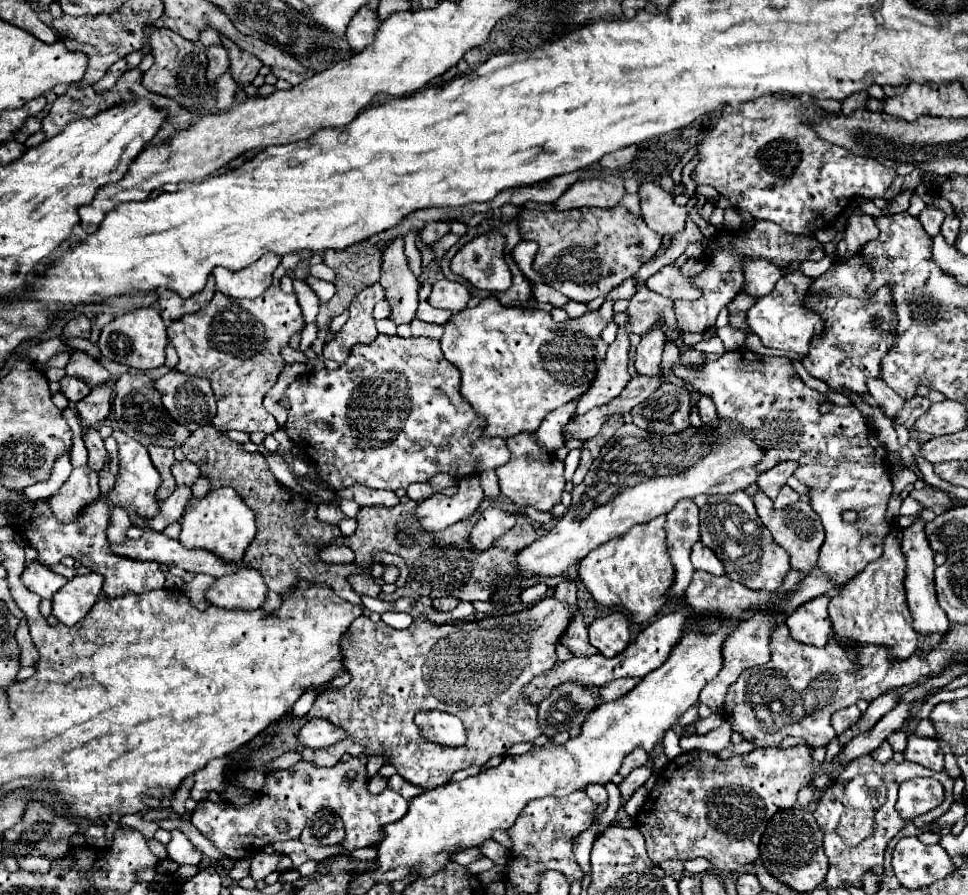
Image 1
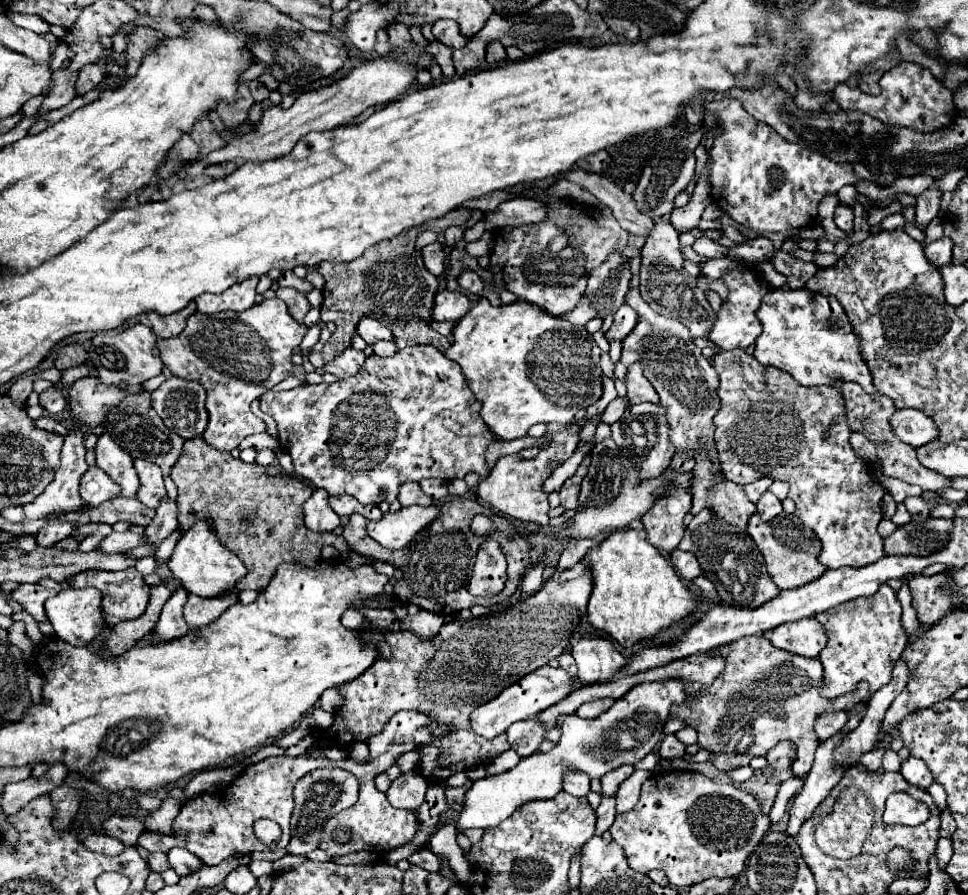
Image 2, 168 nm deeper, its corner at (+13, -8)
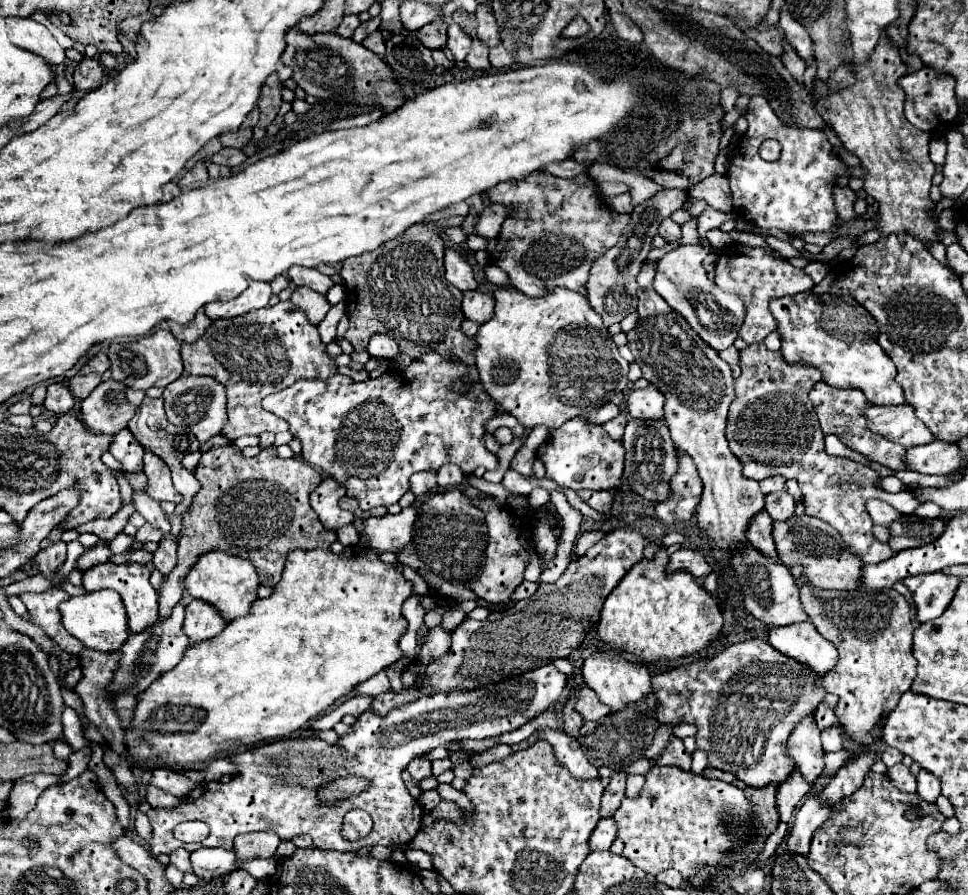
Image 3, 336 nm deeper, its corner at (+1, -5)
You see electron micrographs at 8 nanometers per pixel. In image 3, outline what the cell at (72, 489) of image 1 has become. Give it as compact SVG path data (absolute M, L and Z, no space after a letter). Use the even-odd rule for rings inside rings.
M60 540L60 542L50 544L48 548L40 550L40 552L36 554L34 560L38 562L40 572L42 572L46 578L52 578L54 570L56 570L56 568L66 560L66 542Z

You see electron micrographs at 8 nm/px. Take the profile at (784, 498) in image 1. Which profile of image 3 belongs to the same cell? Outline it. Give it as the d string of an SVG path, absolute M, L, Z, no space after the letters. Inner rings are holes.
M780 490L780 492L772 492L772 494L766 496L764 510L770 514L772 520L782 522L782 520L786 520L786 518L790 518L794 514L794 506L796 506L794 498L788 492Z

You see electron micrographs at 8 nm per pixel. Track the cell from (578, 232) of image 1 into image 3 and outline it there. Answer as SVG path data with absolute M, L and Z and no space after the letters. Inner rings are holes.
M534 172L522 182L500 182L488 192L492 202L512 208L498 234L492 262L510 276L516 290L526 296L544 296L562 286L586 296L592 264L618 242L630 224L630 214L614 212L594 194L592 184L596 182L588 174L564 180L548 172Z

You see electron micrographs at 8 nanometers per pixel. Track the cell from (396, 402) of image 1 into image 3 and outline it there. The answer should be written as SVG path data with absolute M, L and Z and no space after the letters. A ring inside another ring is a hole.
M428 352L428 354L422 354L420 358L412 360L410 366L406 366L406 368L400 372L400 382L398 382L398 376L392 374L392 372L384 372L380 378L368 378L368 380L364 380L364 382L354 382L350 376L342 376L342 374L334 374L334 376L330 376L330 378L326 378L326 380L298 380L294 386L288 386L288 388L284 388L284 390L280 390L280 392L276 392L276 394L266 396L266 398L262 400L262 406L264 406L268 412L272 412L272 414L284 418L284 420L290 424L290 432L292 432L292 436L294 436L296 440L300 440L300 444L302 444L302 458L304 458L308 464L312 464L314 468L322 470L326 476L334 478L340 486L344 486L348 496L358 498L362 510L370 510L370 508L376 508L376 506L390 506L390 504L396 504L396 502L408 492L408 478L410 478L414 472L420 472L420 470L434 470L434 472L436 472L436 470L438 470L440 466L444 466L444 464L456 464L456 466L462 468L462 472L464 472L466 476L470 476L478 466L484 466L486 470L494 470L494 468L498 466L498 458L496 458L492 452L488 452L488 448L484 446L484 434L486 434L484 424L486 424L490 418L494 418L494 416L498 414L498 404L486 394L486 390L482 388L480 382L472 382L472 384L468 386L466 392L456 392L456 390L452 390L452 384L454 384L456 380L468 376L468 372L470 372L470 368L468 368L464 362L454 360L454 358L440 356L440 354L436 354L436 352Z

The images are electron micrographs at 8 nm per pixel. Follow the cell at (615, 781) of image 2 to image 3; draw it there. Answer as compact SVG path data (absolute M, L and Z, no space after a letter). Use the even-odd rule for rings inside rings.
M626 772L612 774L610 784L606 786L604 796L602 796L602 818L612 816L618 810L622 798L624 798L624 790L626 790L626 778L628 778Z

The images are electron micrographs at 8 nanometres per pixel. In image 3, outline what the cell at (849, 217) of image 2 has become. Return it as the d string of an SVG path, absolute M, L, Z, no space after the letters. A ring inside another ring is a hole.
M834 186L834 202L836 202L836 212L838 218L842 222L854 220L858 214L854 212L854 202L856 202L856 194L846 186L846 188L838 188Z

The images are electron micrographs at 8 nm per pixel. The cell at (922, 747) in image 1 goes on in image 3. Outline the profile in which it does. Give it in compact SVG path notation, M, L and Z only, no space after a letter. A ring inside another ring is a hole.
M920 770L918 774L918 796L926 802L934 802L940 796L940 782L934 774L930 774L928 770Z

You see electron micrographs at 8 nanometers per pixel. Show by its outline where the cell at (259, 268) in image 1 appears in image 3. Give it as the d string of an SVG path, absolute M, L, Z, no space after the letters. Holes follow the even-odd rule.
M250 282L250 286L240 296L236 296L234 300L210 302L204 306L204 310L206 310L210 320L234 318L234 316L246 314L250 310L258 310L258 308L268 306L270 296L272 296L272 290L270 290L268 282Z

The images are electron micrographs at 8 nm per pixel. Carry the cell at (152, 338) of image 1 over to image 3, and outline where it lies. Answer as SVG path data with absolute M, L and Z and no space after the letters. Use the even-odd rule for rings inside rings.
M156 330L154 334L142 336L134 342L112 342L108 348L108 358L112 362L112 378L138 390L146 390L150 386L168 386L182 374L180 360L180 342L168 330Z

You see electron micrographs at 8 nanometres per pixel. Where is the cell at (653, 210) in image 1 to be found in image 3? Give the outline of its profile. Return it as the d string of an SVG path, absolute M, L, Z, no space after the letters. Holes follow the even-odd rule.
M676 246L672 252L666 252L656 262L656 278L654 290L676 310L686 322L698 332L698 336L714 346L714 350L724 350L732 346L738 336L738 330L744 320L744 304L736 294L728 294L720 290L712 280L708 280L706 270L702 268L702 260L708 254L704 246Z

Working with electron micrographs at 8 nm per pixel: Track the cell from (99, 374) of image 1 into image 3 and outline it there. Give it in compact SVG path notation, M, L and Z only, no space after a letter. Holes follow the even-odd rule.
M116 380L100 382L90 396L82 400L82 422L94 430L94 434L116 434L126 428L142 400L142 390L128 388Z

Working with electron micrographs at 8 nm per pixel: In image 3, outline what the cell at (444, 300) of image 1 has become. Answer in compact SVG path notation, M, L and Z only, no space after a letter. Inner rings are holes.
M468 290L468 292L464 292L462 312L464 312L466 320L484 324L486 320L490 320L494 316L494 298L480 290Z

